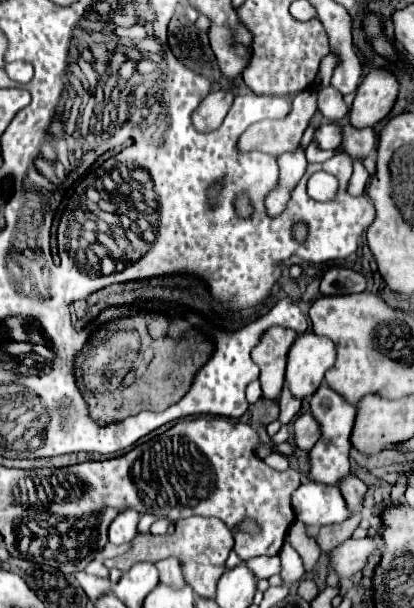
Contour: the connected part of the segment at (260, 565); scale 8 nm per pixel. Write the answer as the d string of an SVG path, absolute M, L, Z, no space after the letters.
M257 556L257 558L251 558L245 564L253 570L253 574L257 578L269 578L269 576L281 572L281 560L279 560L279 556Z

